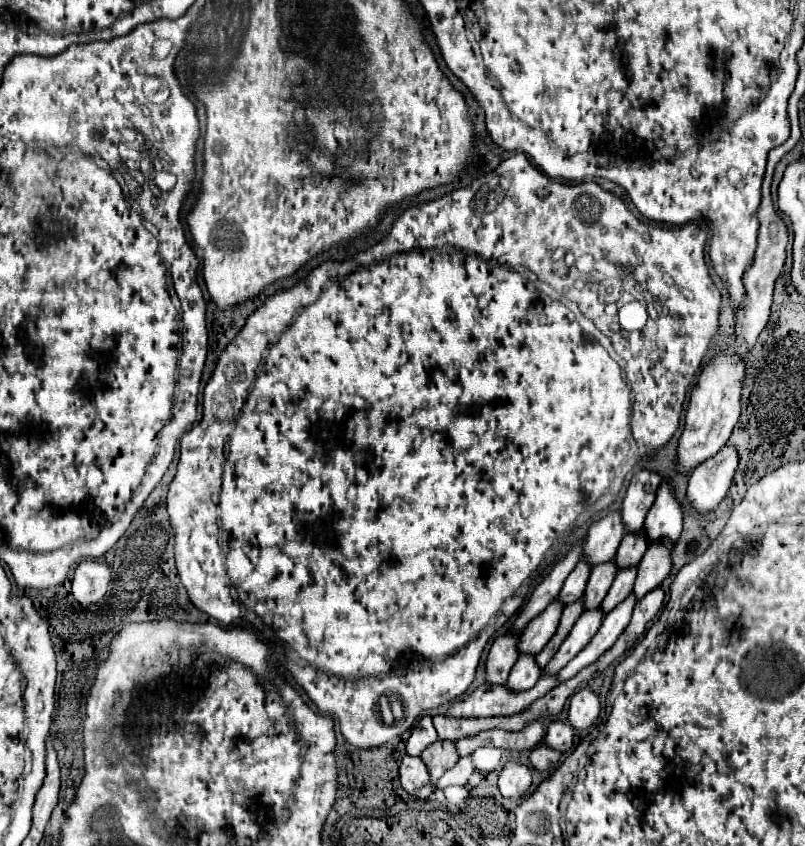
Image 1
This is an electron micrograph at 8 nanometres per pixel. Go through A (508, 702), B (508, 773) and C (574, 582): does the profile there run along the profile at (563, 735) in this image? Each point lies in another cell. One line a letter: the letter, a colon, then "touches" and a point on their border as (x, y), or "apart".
A: apart
B: apart
C: apart

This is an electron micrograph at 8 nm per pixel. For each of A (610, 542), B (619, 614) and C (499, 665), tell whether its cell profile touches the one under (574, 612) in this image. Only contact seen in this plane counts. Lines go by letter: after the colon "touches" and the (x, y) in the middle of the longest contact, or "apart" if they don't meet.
A: apart
B: apart
C: apart

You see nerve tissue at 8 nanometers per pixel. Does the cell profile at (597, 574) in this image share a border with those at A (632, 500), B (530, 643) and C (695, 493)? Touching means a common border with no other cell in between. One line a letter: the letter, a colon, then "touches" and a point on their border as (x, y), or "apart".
A: apart
B: apart
C: apart

